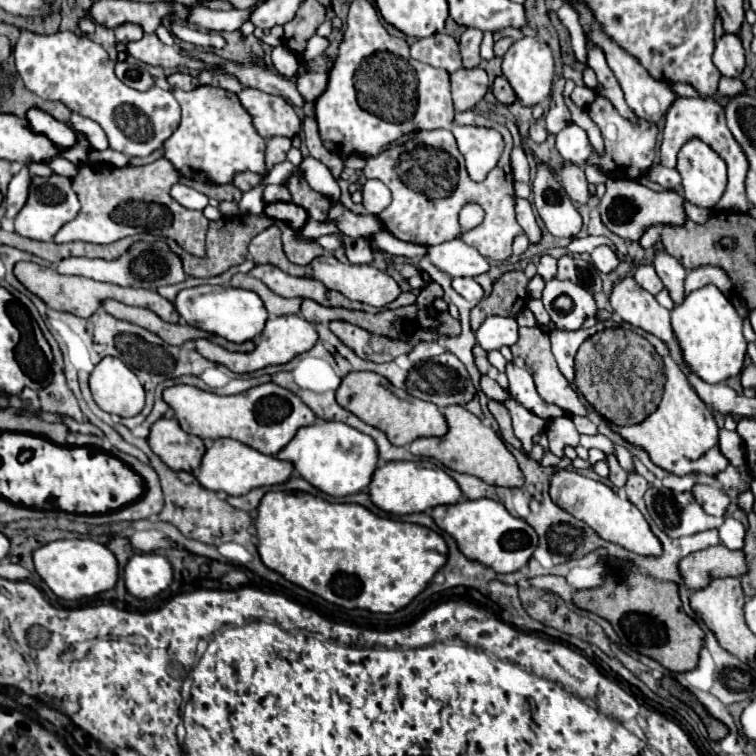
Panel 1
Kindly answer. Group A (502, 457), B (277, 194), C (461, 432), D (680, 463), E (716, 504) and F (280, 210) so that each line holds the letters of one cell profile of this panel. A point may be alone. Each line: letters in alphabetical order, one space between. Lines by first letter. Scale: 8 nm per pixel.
A C
B
D
E
F

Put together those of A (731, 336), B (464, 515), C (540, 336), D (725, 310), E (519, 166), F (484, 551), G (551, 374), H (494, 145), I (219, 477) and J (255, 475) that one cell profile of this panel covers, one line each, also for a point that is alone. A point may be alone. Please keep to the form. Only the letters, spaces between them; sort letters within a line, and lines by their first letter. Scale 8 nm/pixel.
A D
B F
C G
E
H
I J

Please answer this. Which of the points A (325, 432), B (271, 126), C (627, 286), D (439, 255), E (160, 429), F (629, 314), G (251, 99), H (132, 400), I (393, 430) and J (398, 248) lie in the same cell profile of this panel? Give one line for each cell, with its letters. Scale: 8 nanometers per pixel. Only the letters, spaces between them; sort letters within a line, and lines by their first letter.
A
B G
C F
D
E
H
I
J

